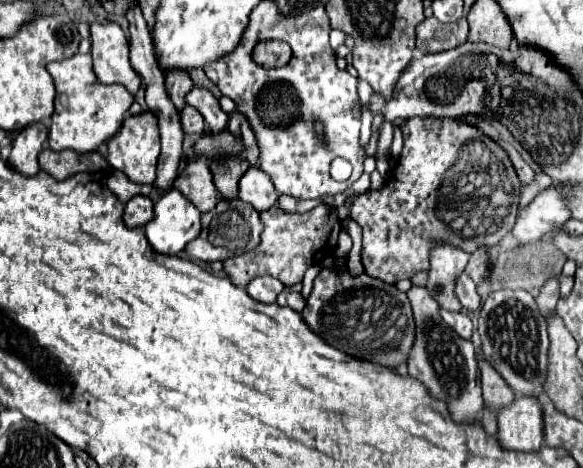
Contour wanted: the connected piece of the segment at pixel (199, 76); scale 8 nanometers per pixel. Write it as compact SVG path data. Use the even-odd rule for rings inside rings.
M201 69L201 71L189 71L189 75L191 75L191 79L193 79L193 83L195 85L199 85L199 87L205 87L205 89L209 89L217 99L221 97L221 91L207 79L207 75L205 75L205 71Z

